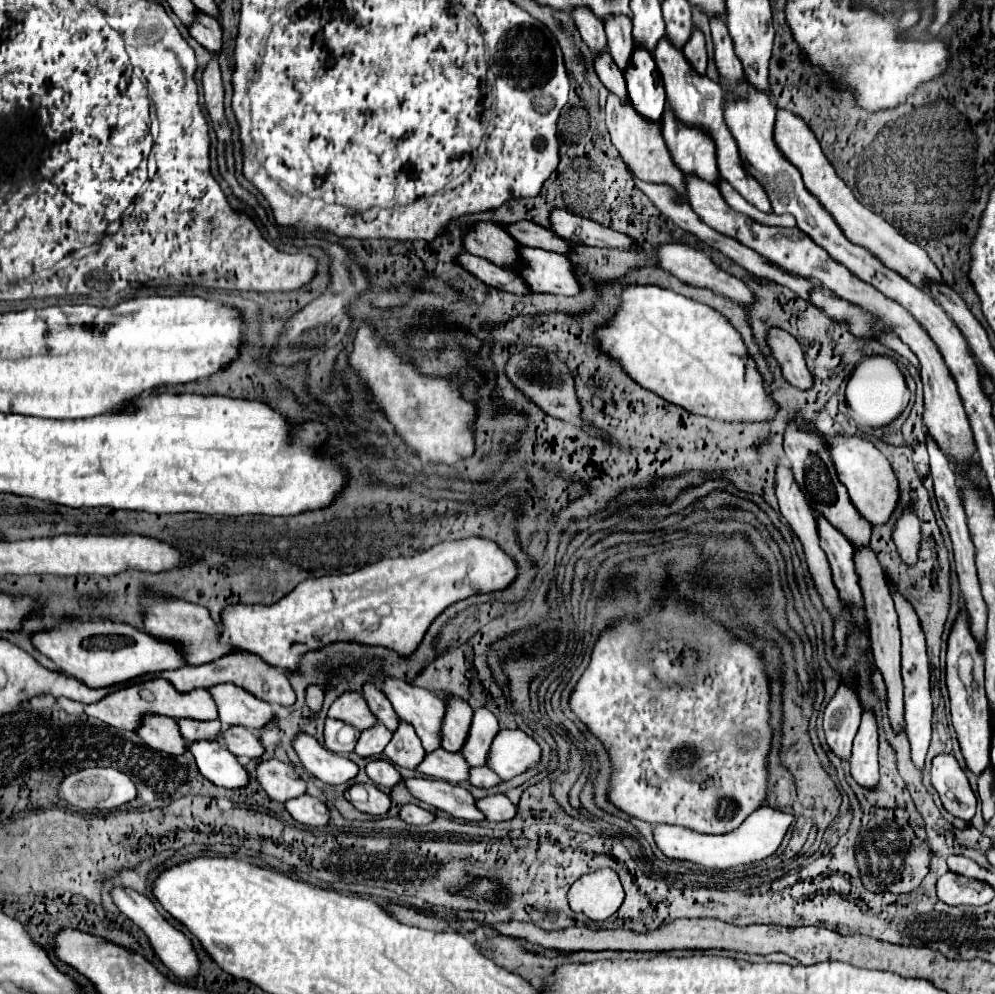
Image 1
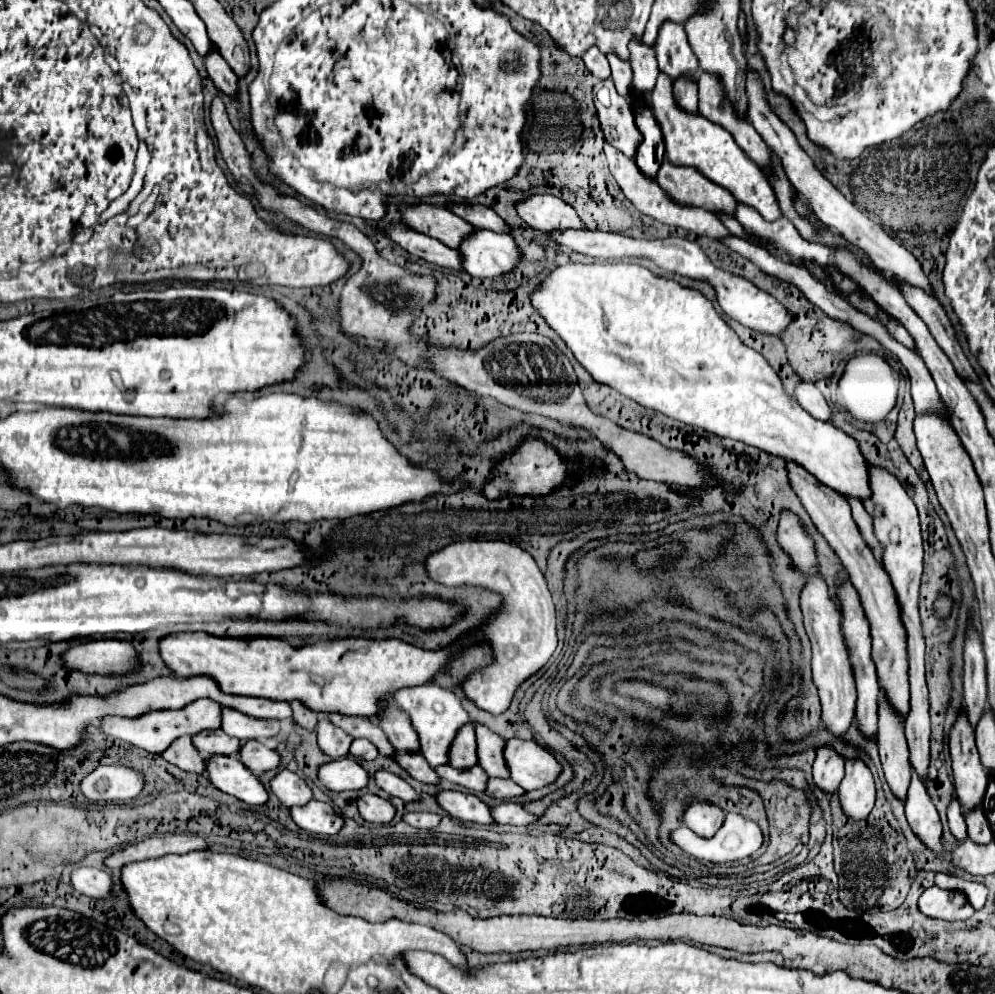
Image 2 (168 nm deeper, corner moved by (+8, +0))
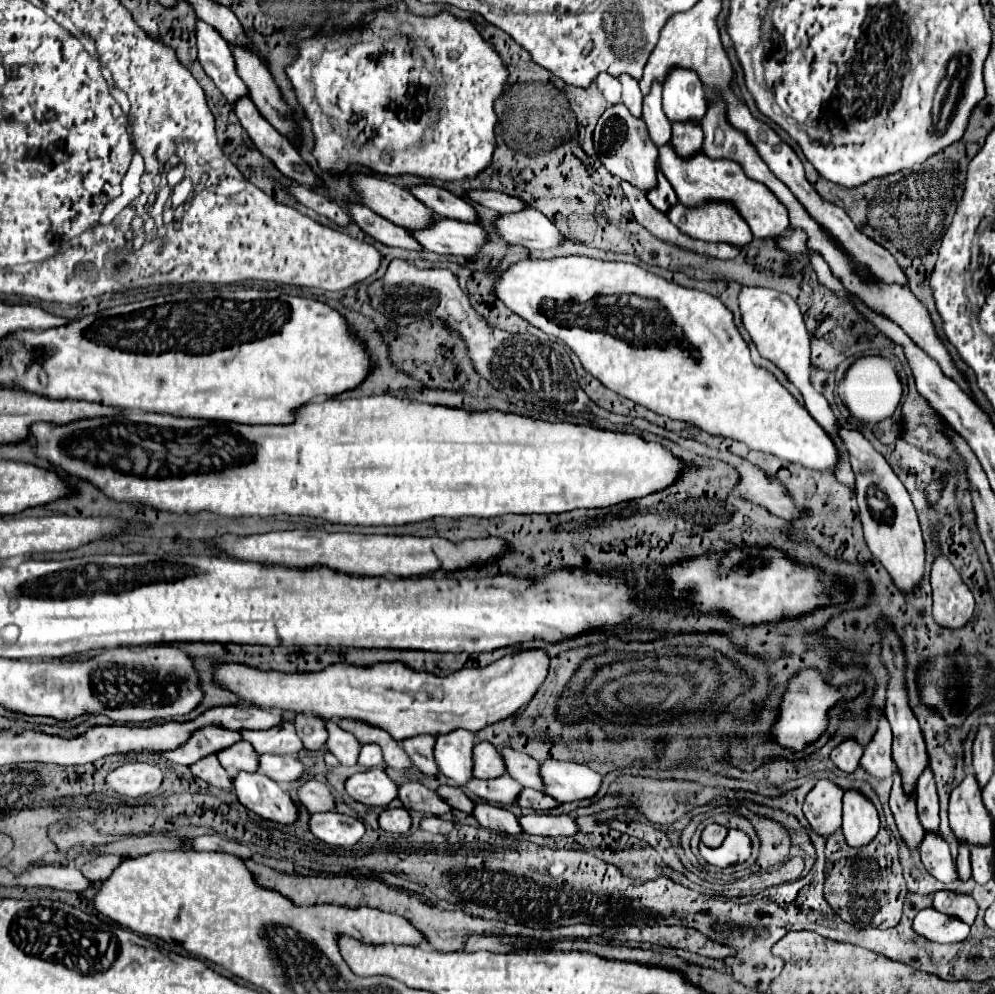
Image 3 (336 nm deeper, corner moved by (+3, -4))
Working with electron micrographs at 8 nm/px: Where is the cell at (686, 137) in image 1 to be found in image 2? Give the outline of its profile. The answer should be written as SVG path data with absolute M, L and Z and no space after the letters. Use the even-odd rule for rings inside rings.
M666 159L666 163L662 163L662 171L658 171L656 181L672 203L684 207L700 207L712 215L736 215L738 203L734 195L716 183L706 181L706 177L698 175L698 171L692 167L674 167Z

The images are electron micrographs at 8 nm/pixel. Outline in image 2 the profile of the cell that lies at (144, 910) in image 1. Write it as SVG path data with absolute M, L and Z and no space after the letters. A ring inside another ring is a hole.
M74 867L70 873L70 885L78 893L94 899L110 897L110 889L112 889L110 875L102 869L92 869L92 867Z

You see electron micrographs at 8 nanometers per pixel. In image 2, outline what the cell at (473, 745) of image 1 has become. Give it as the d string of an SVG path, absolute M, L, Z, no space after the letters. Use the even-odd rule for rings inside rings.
M474 725L474 727L476 727L476 737L478 737L478 765L482 765L482 769L490 777L508 779L510 771L508 771L506 761L504 761L506 739L492 733L484 725Z

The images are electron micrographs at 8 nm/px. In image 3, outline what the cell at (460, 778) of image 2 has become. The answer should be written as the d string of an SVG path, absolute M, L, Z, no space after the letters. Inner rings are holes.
M503 773L499 779L471 779L465 789L471 795L477 795L479 799L485 799L493 805L511 805L523 787L515 783L507 773Z

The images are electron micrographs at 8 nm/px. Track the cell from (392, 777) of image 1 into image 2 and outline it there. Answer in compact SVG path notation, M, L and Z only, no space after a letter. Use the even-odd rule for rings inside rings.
M378 771L378 773L374 775L374 779L376 779L378 787L384 789L384 791L386 791L388 795L392 795L392 797L398 797L398 799L402 799L402 801L406 801L406 803L420 799L420 795L418 795L404 779L400 779L400 777L396 777L396 775L388 773L388 771Z

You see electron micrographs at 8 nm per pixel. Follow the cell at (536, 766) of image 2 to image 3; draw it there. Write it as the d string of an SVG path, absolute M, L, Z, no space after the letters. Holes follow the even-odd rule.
M559 759L541 761L539 777L543 779L545 793L559 803L593 797L601 785L601 775L593 769Z

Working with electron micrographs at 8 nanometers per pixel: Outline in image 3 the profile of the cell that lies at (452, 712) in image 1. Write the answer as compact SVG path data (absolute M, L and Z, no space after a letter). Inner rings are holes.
M483 741L475 745L473 751L473 777L477 779L493 779L505 771L503 759L495 745Z

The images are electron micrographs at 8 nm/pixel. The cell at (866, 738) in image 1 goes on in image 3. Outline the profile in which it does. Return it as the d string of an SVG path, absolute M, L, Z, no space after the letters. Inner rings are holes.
M847 789L843 795L843 833L849 845L861 847L879 831L879 815L869 797L859 789Z

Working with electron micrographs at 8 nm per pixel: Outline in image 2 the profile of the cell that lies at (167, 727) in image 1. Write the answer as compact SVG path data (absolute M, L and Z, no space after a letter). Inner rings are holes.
M182 737L182 739L176 739L172 743L172 747L168 747L162 757L180 767L182 771L188 771L188 773L198 773L198 775L204 775L206 773L206 761L200 757L198 749L194 747L192 743L192 737Z

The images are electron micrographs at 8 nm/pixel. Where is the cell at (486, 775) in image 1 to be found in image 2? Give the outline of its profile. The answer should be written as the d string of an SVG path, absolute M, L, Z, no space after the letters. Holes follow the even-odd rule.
M488 779L488 795L498 797L498 799L514 799L524 795L526 791L522 787L518 787L512 779Z

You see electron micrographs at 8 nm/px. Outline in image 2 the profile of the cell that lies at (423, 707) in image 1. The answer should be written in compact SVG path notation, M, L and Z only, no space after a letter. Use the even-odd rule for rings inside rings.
M430 685L430 687L408 687L406 691L398 691L394 701L400 709L404 709L410 715L414 729L418 729L420 747L422 747L420 753L426 757L430 767L448 765L450 745L452 745L456 733L460 731L460 727L466 725L466 721L468 721L468 713L464 711L460 699L450 689Z

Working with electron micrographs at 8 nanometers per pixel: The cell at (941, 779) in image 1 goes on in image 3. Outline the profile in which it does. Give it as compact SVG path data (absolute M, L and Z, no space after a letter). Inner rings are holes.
M959 843L959 855L957 855L957 873L959 879L969 879L971 877L971 859L969 859L969 847L965 847L965 843Z

